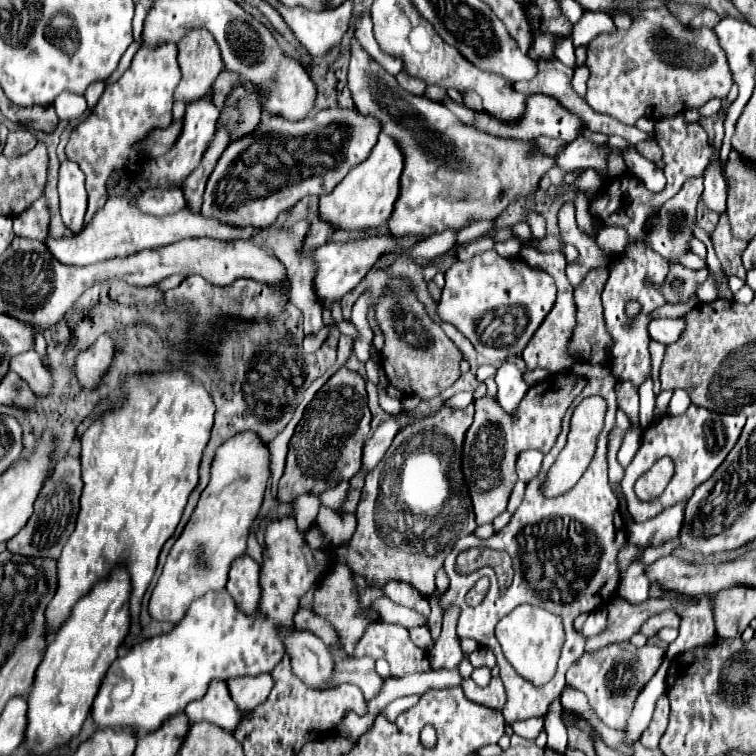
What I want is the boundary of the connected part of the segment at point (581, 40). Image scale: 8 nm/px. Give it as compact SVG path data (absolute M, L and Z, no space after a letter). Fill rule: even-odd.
M586 11L584 19L578 21L572 29L572 41L574 41L574 47L580 47L580 45L590 43L600 33L614 33L614 31L616 31L616 25L610 15L606 15L602 11L598 11L598 13Z

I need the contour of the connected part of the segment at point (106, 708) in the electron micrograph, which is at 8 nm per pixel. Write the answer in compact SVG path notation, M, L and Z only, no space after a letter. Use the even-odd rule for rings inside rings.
M280 519L268 525L266 529L266 551L264 551L264 563L260 569L260 585L262 585L262 601L260 601L260 617L248 617L240 613L230 599L226 591L218 593L206 593L204 597L196 599L192 607L188 609L186 617L164 635L150 637L132 649L122 657L118 657L110 669L108 677L104 677L102 687L94 699L92 705L92 721L98 729L130 729L136 737L140 733L152 733L162 723L174 715L178 715L190 701L200 699L208 683L212 679L230 679L230 677L242 677L242 675L262 675L270 673L274 665L284 657L284 643L278 637L278 625L292 627L292 617L298 609L298 599L320 581L320 577L328 571L328 559L324 553L324 545L320 539L320 531L316 527L308 529L306 533L300 533L296 529L294 519Z

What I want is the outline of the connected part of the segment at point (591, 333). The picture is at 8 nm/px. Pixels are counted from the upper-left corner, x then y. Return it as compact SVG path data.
M600 267L600 269L592 269L586 279L580 283L580 287L574 289L574 301L576 301L576 309L578 309L578 325L574 329L572 335L572 351L578 353L582 359L590 361L590 363L606 363L610 361L610 347L612 347L612 339L604 327L604 317L602 317L602 289L604 283L608 279L608 269Z

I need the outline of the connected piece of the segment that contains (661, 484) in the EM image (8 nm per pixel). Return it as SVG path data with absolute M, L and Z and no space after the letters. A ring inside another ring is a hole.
M662 457L652 465L652 469L648 469L636 481L635 493L643 501L656 499L662 494L673 475L674 461L670 457Z

